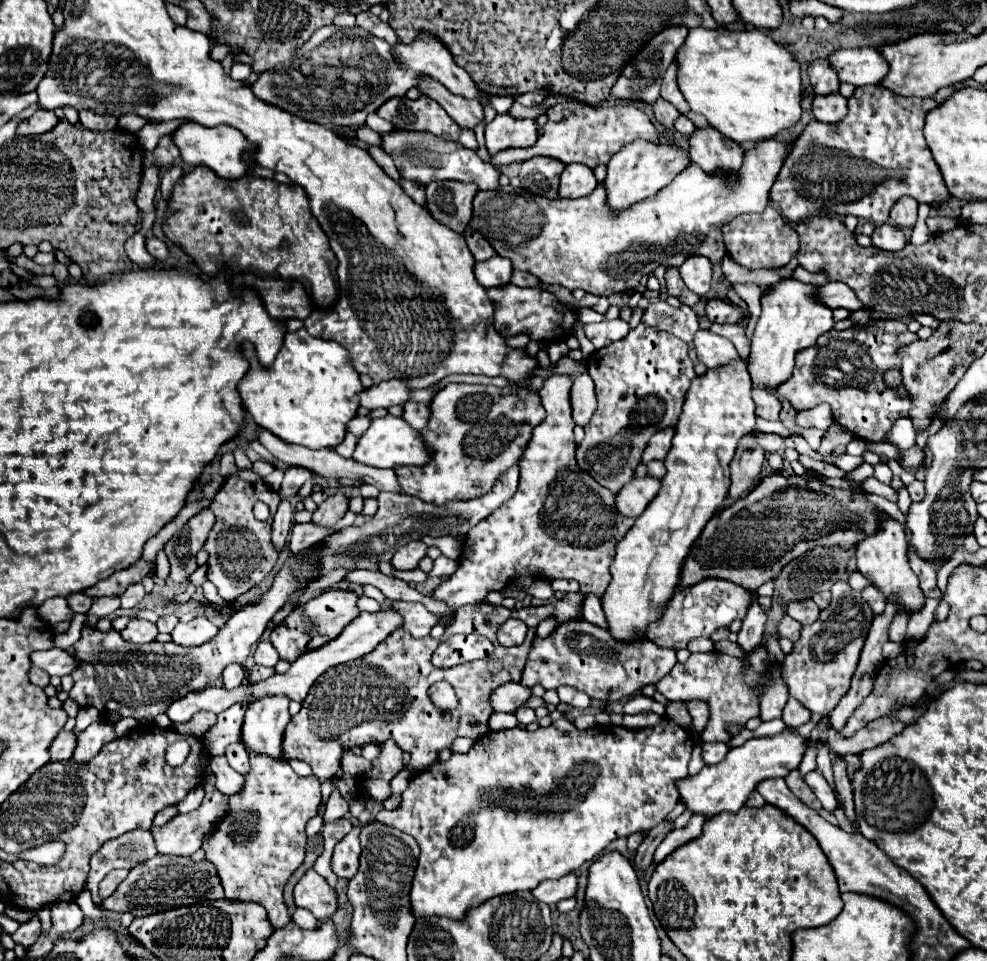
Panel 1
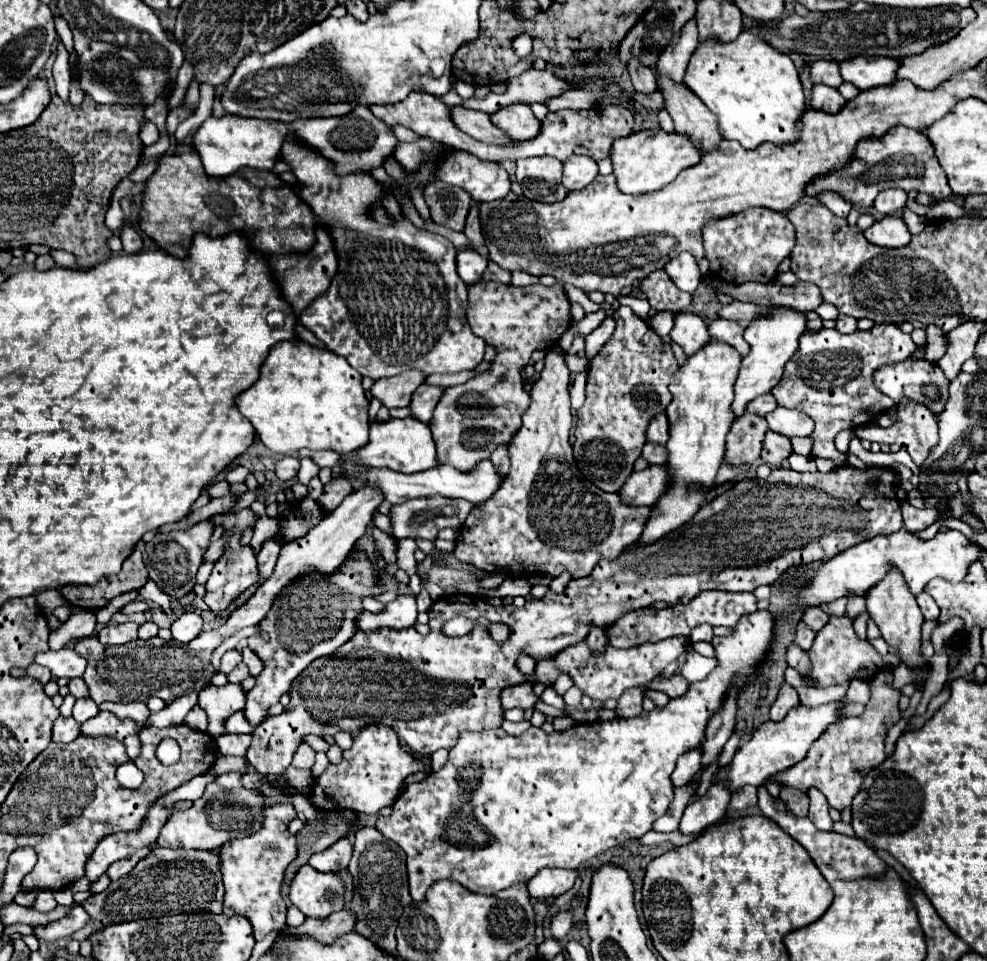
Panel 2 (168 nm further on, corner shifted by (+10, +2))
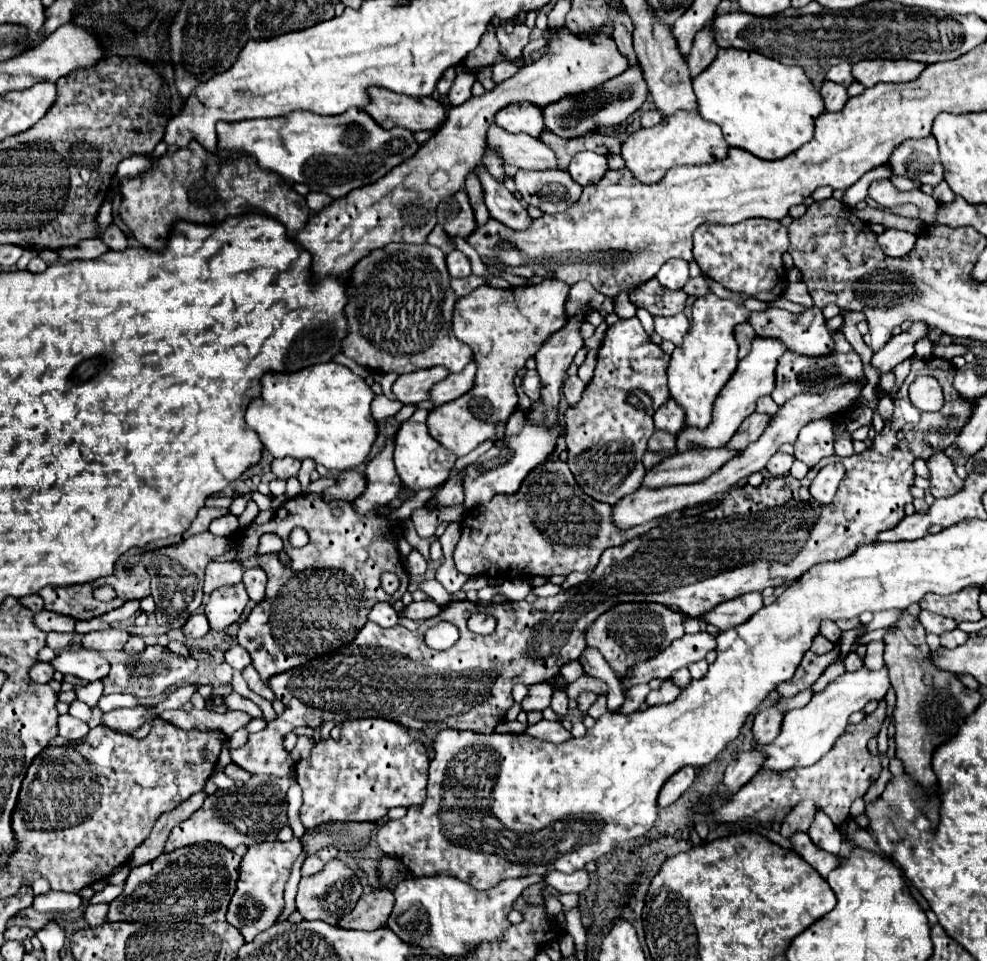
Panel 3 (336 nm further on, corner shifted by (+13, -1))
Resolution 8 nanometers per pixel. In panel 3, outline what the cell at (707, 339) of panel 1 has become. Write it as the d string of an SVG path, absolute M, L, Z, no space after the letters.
M677 313L673 317L655 317L655 331L675 345L681 345L685 333L689 333L689 325L691 321L685 317L685 313Z

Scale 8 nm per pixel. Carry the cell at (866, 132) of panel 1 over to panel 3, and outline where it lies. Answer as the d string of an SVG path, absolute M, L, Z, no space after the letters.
M925 137L921 141L905 141L893 151L887 165L891 167L891 175L917 179L921 185L937 187L943 181L943 167L937 153L937 141L933 137Z

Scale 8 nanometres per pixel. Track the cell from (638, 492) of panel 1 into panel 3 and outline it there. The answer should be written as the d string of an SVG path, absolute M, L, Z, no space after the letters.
M725 447L719 449L703 449L703 451L685 451L665 457L661 463L653 465L645 471L641 487L645 489L661 489L669 485L681 483L697 483L715 473L721 465L733 459L739 451L729 451Z

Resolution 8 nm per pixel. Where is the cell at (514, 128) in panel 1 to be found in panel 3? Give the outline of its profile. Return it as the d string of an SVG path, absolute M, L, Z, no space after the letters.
M509 105L497 113L495 123L503 127L509 133L527 133L531 137L539 137L539 133L545 129L543 115L537 105Z

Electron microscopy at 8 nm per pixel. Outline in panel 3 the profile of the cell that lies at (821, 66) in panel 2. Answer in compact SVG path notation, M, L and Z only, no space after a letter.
M841 63L841 65L831 67L831 69L827 71L825 79L827 79L827 81L833 81L833 83L839 83L839 85L845 85L845 87L849 87L849 85L855 81L855 79L851 77L851 65L849 65L849 63Z

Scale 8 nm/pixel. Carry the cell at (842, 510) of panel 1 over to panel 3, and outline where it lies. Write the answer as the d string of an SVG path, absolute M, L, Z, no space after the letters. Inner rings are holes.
M913 359L911 373L899 387L899 391L893 397L895 413L891 427L885 425L883 433L873 439L873 449L867 449L863 453L855 453L847 459L841 459L845 465L845 477L837 489L835 501L829 505L823 505L815 501L809 493L809 485L817 471L827 465L839 461L839 457L823 459L821 465L809 469L809 473L803 479L795 479L791 475L785 477L767 477L759 487L735 487L735 491L727 493L713 511L705 511L699 517L683 517L675 521L667 521L661 527L651 529L647 535L641 535L633 541L627 541L619 547L607 549L601 555L601 561L597 563L595 571L591 573L589 581L585 581L579 587L573 587L569 591L557 593L557 597L539 597L533 601L507 601L501 605L479 605L471 601L453 601L449 603L449 609L455 609L455 625L463 629L459 641L447 649L447 651L435 651L423 643L423 631L409 631L403 625L395 625L389 629L383 629L375 623L367 623L365 629L355 637L355 645L361 647L361 655L357 653L333 653L327 657L315 657L307 661L301 667L295 667L287 673L275 675L269 681L269 687L273 689L275 697L285 705L283 715L269 721L267 727L259 733L251 733L249 741L231 751L231 759L235 765L243 767L245 771L257 775L275 775L283 777L293 769L293 759L289 759L289 753L283 747L283 739L289 731L297 727L319 727L327 721L335 721L337 725L349 721L349 719L361 719L361 717L381 717L387 721L395 721L411 731L423 733L427 739L435 739L441 729L469 729L475 733L493 733L495 727L505 719L507 709L513 705L511 689L515 683L543 683L553 679L559 673L559 667L563 663L579 659L581 651L585 649L585 633L587 627L597 621L597 617L605 611L609 611L613 605L629 603L629 601L655 601L667 607L679 607L681 611L689 615L701 615L715 605L735 599L739 595L751 593L751 591L763 591L765 587L779 587L783 583L799 579L807 569L811 569L817 563L825 561L837 561L847 555L851 555L857 545L861 543L873 543L881 531L893 529L903 517L905 517L905 503L911 503L913 497L909 495L909 487L913 485L913 459L921 457L927 459L935 451L949 447L961 427L967 423L971 415L971 405L961 401L957 391L953 389L953 377L955 367L951 361L945 359ZM919 375L931 375L935 377L945 395L945 405L937 413L925 413L915 409L915 421L907 421L903 413L903 401L907 401L907 389L911 381ZM903 429L905 439L897 439L895 431ZM471 613L491 613L497 619L497 627L493 635L477 635L467 629L467 619Z

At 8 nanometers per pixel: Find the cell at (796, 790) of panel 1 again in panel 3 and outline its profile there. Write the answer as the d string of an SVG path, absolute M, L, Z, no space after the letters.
M801 801L797 803L791 813L785 817L783 827L781 827L781 835L783 837L791 837L795 831L807 831L811 821L815 815L815 805L813 801Z

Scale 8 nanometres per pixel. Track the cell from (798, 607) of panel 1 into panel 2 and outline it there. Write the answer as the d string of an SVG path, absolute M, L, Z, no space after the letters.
M816 608L816 610L808 610L808 614L804 614L802 620L804 620L804 624L808 624L808 628L812 628L814 632L818 632L818 630L822 630L824 624L828 624L830 616L824 610Z

